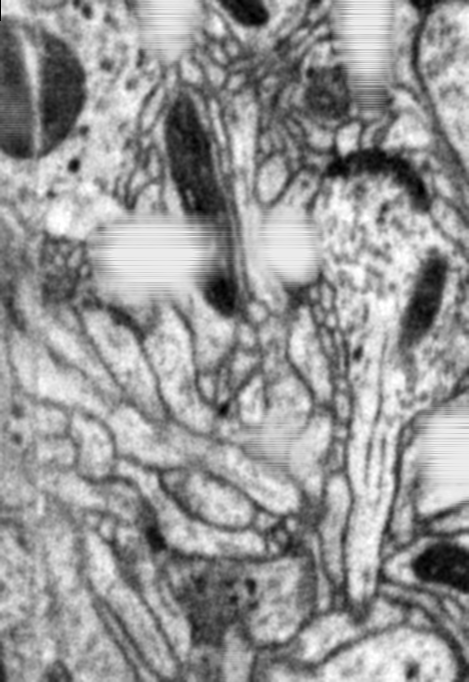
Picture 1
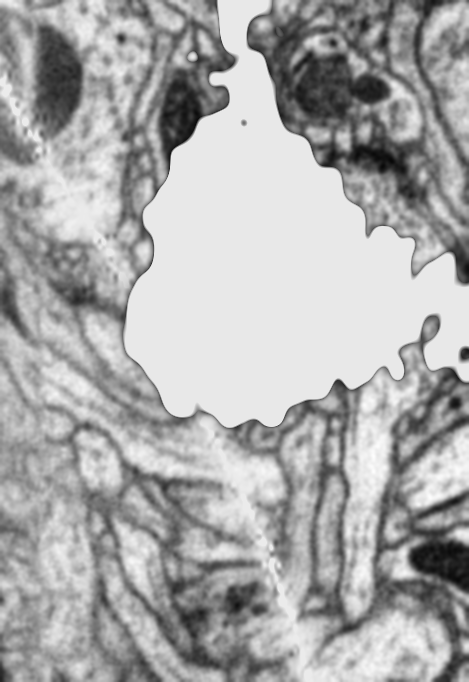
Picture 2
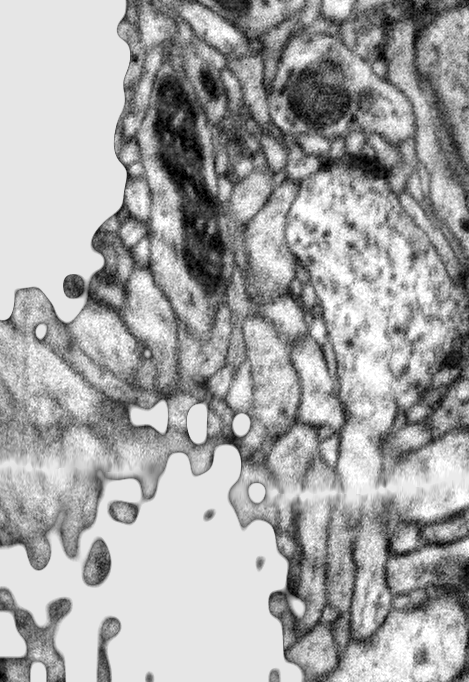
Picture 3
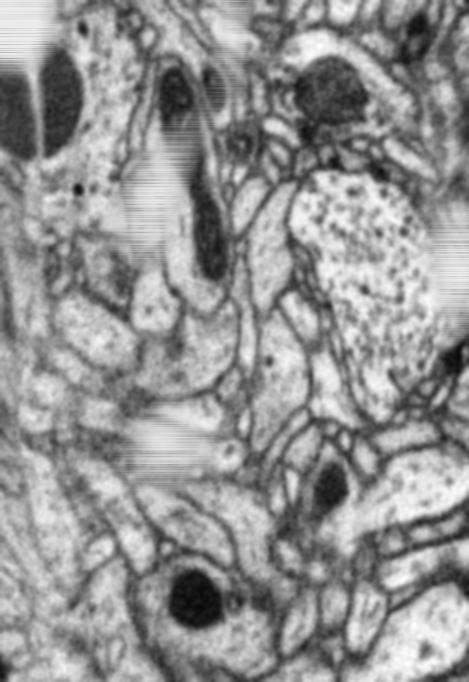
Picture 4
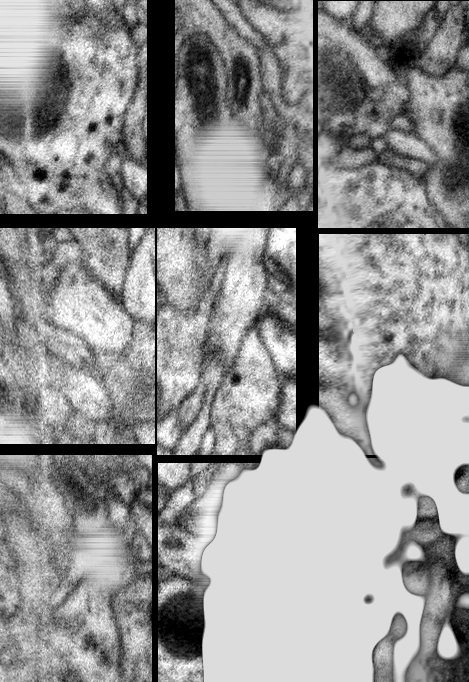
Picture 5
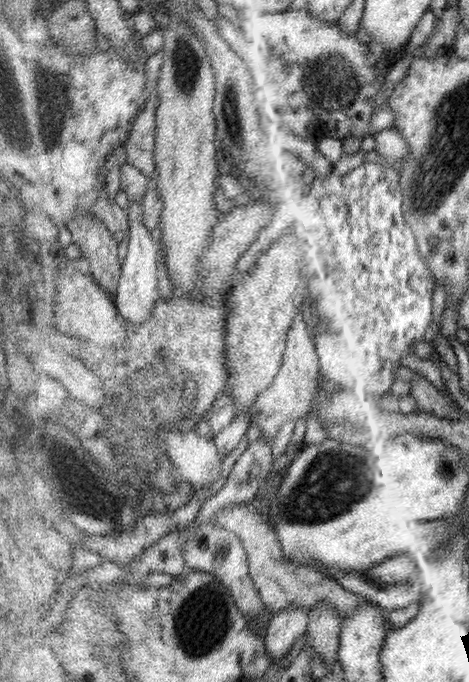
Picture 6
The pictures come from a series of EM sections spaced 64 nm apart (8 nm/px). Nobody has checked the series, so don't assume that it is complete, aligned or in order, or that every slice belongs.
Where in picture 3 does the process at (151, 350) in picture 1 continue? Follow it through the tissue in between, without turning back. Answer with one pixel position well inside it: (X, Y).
(151, 317)

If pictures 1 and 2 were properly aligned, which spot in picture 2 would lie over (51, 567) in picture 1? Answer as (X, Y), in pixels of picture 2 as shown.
(54, 574)

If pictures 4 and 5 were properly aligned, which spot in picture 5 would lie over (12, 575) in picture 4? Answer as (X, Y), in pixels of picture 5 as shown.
(8, 571)

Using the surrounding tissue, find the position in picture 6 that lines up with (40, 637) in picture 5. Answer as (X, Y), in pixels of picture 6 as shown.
(31, 641)

